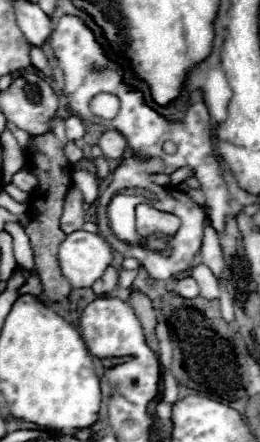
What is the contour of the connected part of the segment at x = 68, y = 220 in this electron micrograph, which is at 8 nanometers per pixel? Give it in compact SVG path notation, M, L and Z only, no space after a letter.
M72 187L70 193L66 195L66 207L64 207L64 215L62 215L62 221L60 221L64 233L72 233L72 231L82 229L84 215L86 215L86 211L82 209L82 205L84 205L82 191Z

